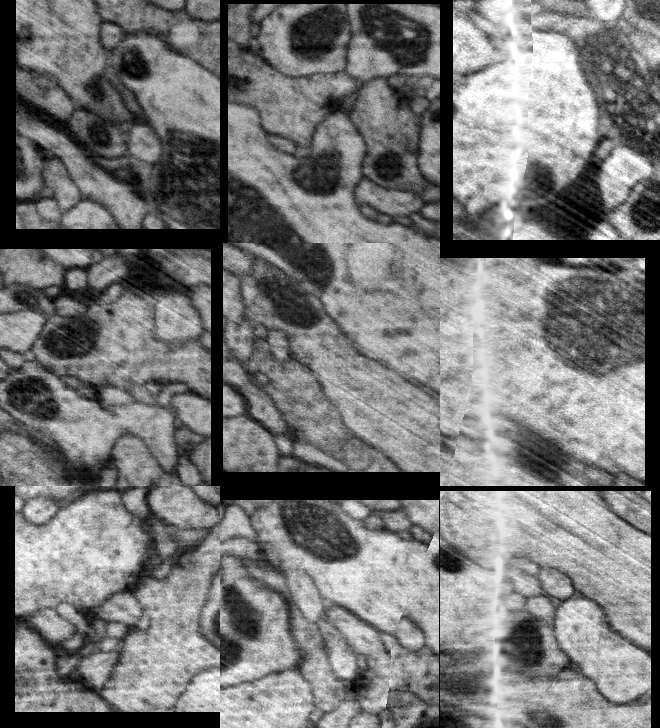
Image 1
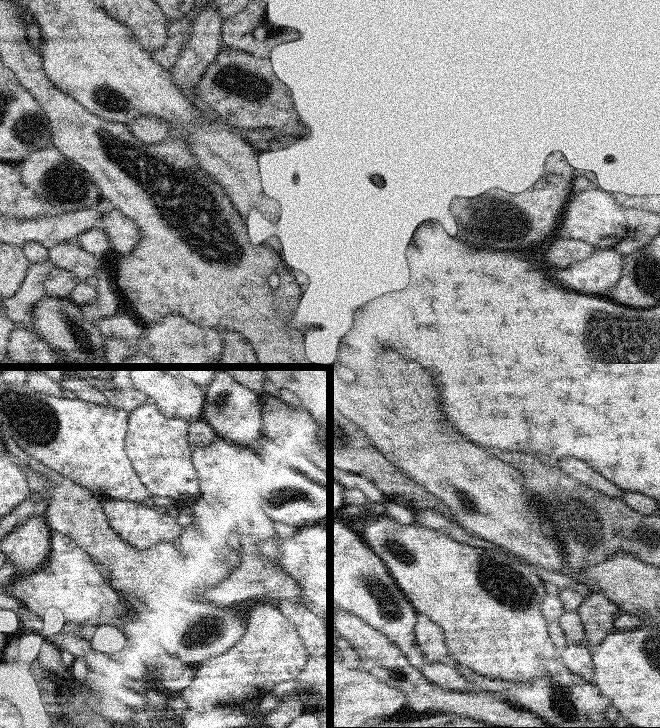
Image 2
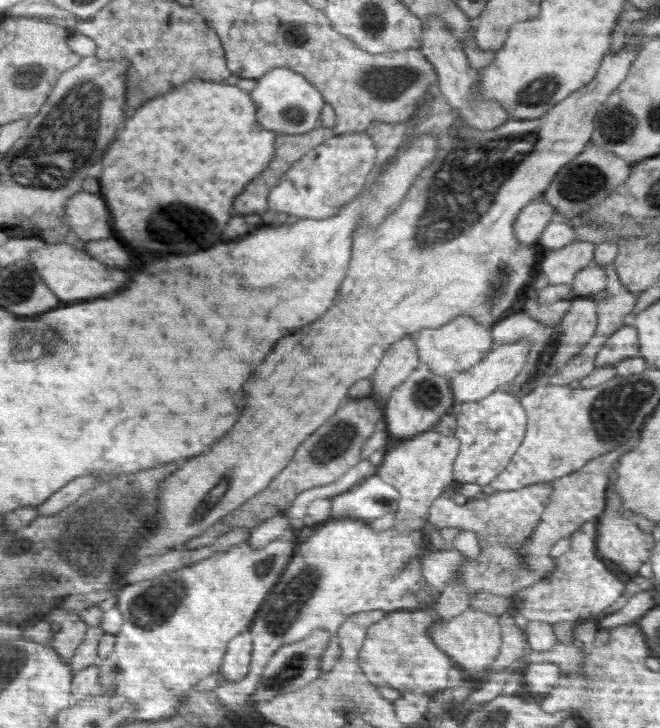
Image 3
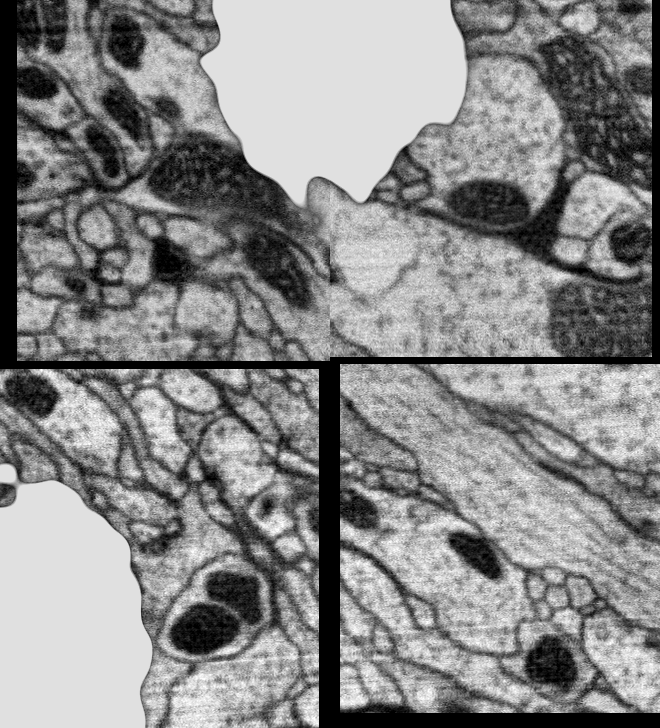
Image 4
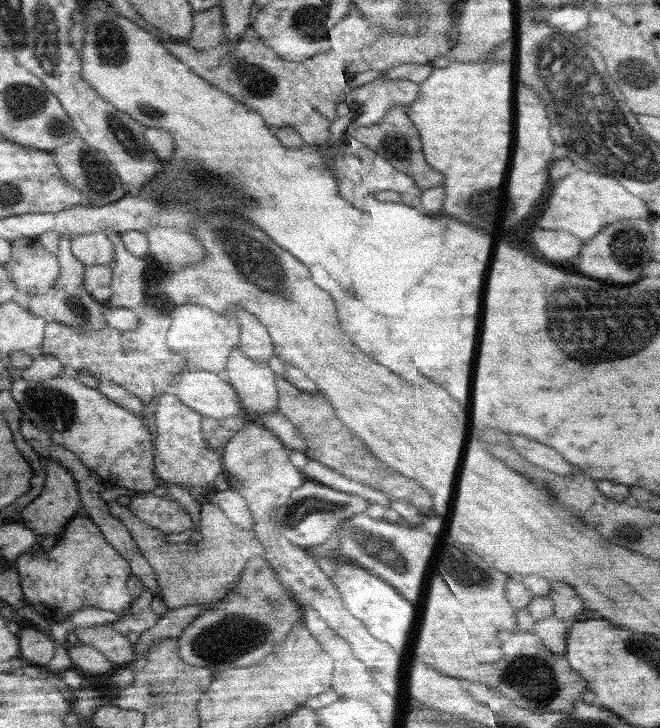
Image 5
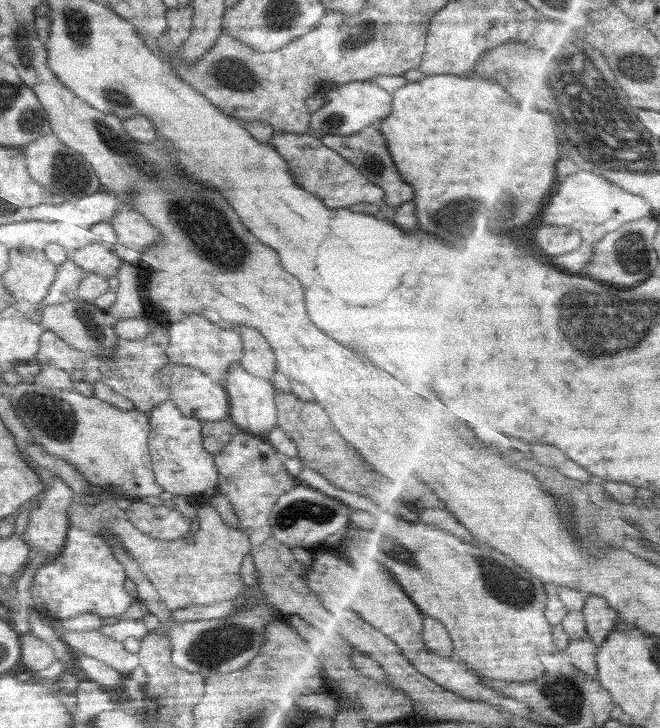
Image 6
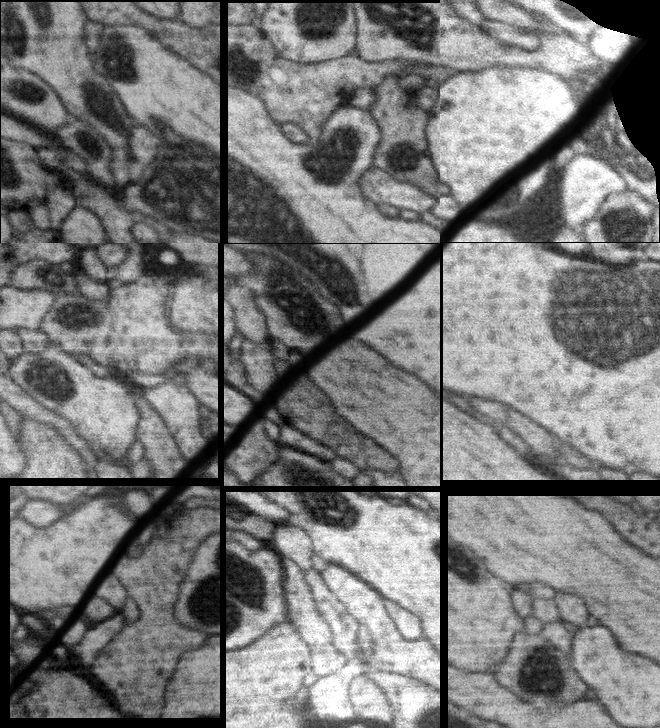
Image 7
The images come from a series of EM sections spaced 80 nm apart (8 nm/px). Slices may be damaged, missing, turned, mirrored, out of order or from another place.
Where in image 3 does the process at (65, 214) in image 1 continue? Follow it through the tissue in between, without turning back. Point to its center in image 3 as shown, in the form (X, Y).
(559, 266)

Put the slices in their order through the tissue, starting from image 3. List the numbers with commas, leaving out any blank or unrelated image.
3, 2, 6, 5, 4, 7, 1

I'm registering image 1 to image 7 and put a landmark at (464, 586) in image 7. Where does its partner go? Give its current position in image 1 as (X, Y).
(457, 587)

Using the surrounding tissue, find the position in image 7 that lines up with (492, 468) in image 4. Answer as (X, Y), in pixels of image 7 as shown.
(477, 470)

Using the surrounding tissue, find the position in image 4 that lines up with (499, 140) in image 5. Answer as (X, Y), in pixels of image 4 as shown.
(478, 140)

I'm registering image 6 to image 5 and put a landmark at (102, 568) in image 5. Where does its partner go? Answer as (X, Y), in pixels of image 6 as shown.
(99, 572)

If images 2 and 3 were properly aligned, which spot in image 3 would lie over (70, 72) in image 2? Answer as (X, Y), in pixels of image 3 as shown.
(573, 66)

